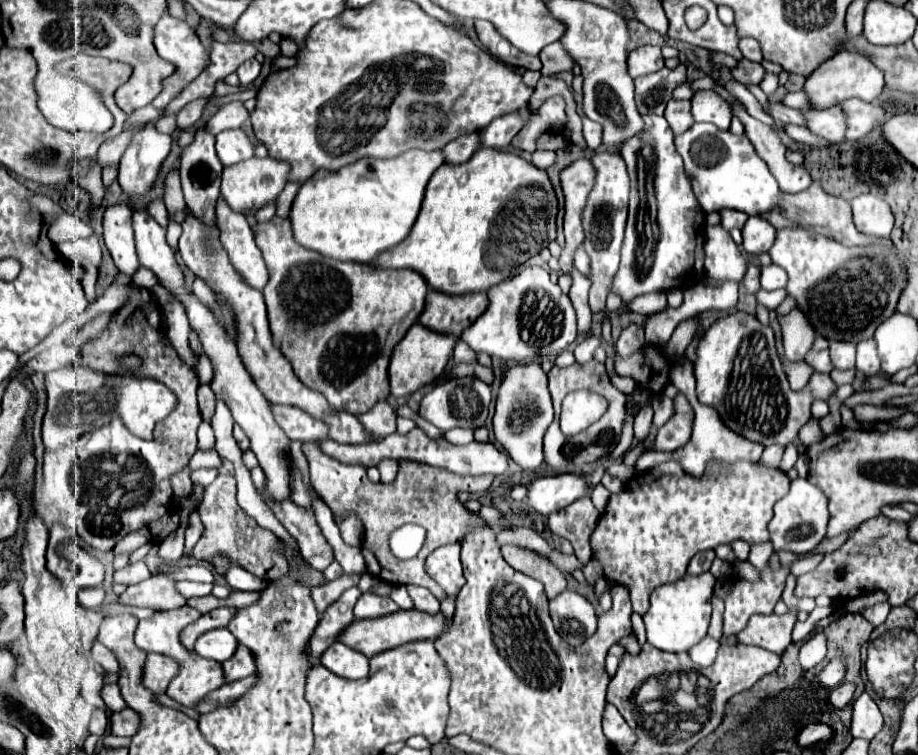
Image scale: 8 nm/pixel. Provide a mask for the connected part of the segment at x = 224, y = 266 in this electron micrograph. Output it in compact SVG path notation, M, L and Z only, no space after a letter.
M192 217L182 223L182 229L184 229L182 237L180 237L182 261L194 275L204 279L212 291L222 293L222 297L226 297L226 301L230 301L230 305L234 305L234 317L238 317L238 341L236 341L238 353L242 357L242 363L246 365L246 371L252 373L254 383L258 385L262 395L268 399L268 403L298 407L306 413L310 413L310 417L318 417L318 421L326 421L326 425L329 426L329 437L331 431L333 434L336 432L336 435L332 435L330 438L338 443L366 443L366 431L360 425L357 416L345 411L335 411L334 407L330 407L330 403L326 401L326 397L322 397L322 393L306 389L306 385L302 385L302 381L298 381L298 377L294 375L290 363L280 355L280 351L274 349L272 337L270 337L270 327L268 327L268 317L266 317L264 297L258 289L250 289L250 285L246 285L242 281L242 275L232 267L220 239L218 239L218 235L220 235L218 229L216 227L210 229L208 225L202 225L198 219L192 219Z

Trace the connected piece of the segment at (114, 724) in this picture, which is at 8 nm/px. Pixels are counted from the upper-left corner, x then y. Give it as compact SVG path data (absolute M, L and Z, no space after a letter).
M122 709L112 713L110 731L120 737L132 737L138 731L138 715L132 709Z

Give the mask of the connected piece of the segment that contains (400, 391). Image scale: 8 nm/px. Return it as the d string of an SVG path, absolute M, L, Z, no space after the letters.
M414 323L412 329L406 333L406 337L394 347L394 353L390 357L390 365L388 365L390 395L392 397L412 395L418 389L422 389L424 385L432 383L436 377L440 377L452 357L454 345L456 345L454 335L442 335L442 333L422 327L420 323Z

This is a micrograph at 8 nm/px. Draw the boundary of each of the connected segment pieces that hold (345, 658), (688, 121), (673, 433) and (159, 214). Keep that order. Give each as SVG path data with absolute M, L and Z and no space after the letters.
M342 643L330 645L320 657L322 665L330 669L332 673L344 677L344 679L364 679L368 677L368 657L360 651L354 651Z
M670 99L666 105L666 113L664 113L666 121L670 123L674 135L684 133L692 123L692 113L690 113L690 101L678 101L678 99Z
M680 393L676 397L676 415L658 429L654 449L656 451L674 451L680 449L690 439L690 427L692 427L692 407L686 401L686 397Z
M156 197L148 203L148 213L162 225L166 227L168 225L168 219L166 219L166 211L164 211L164 199L162 197Z

